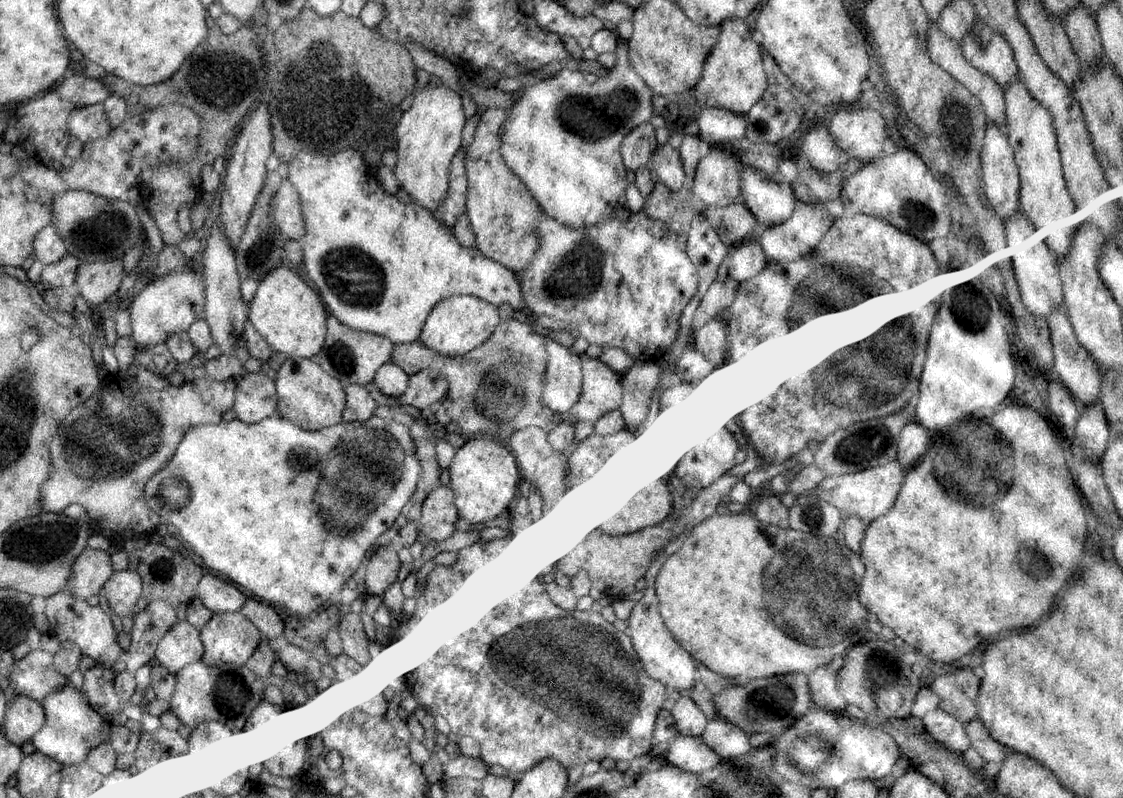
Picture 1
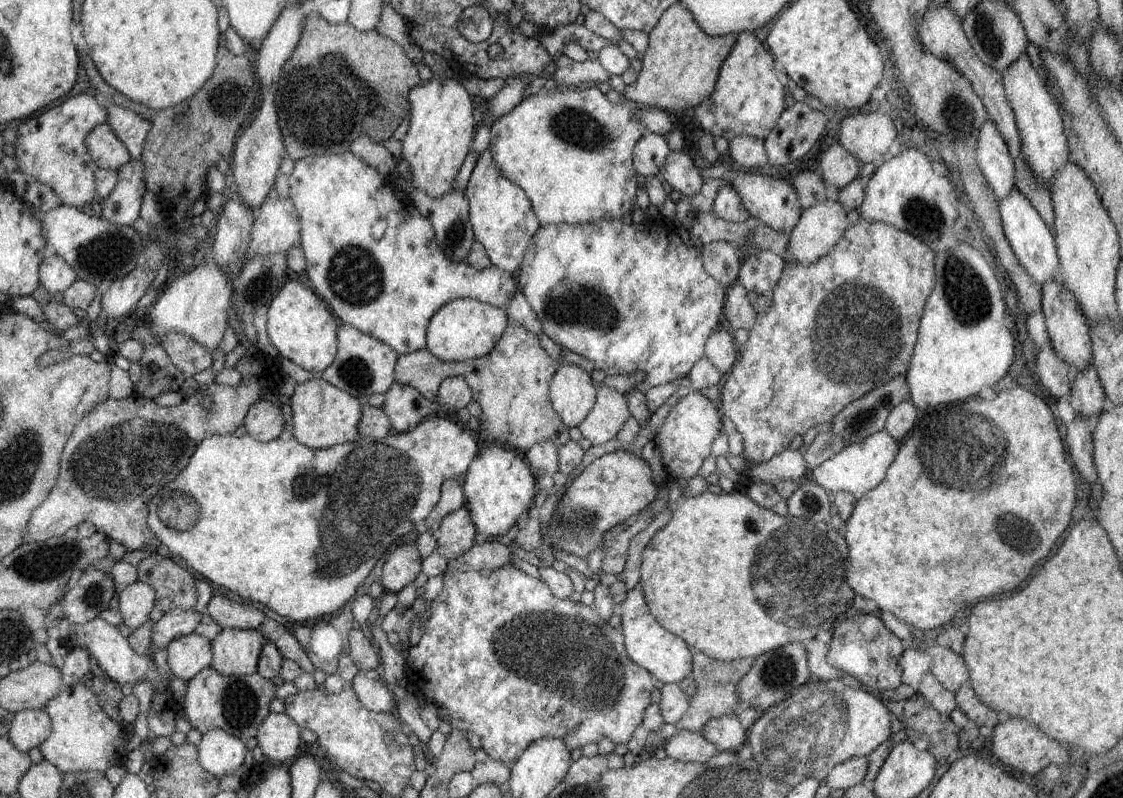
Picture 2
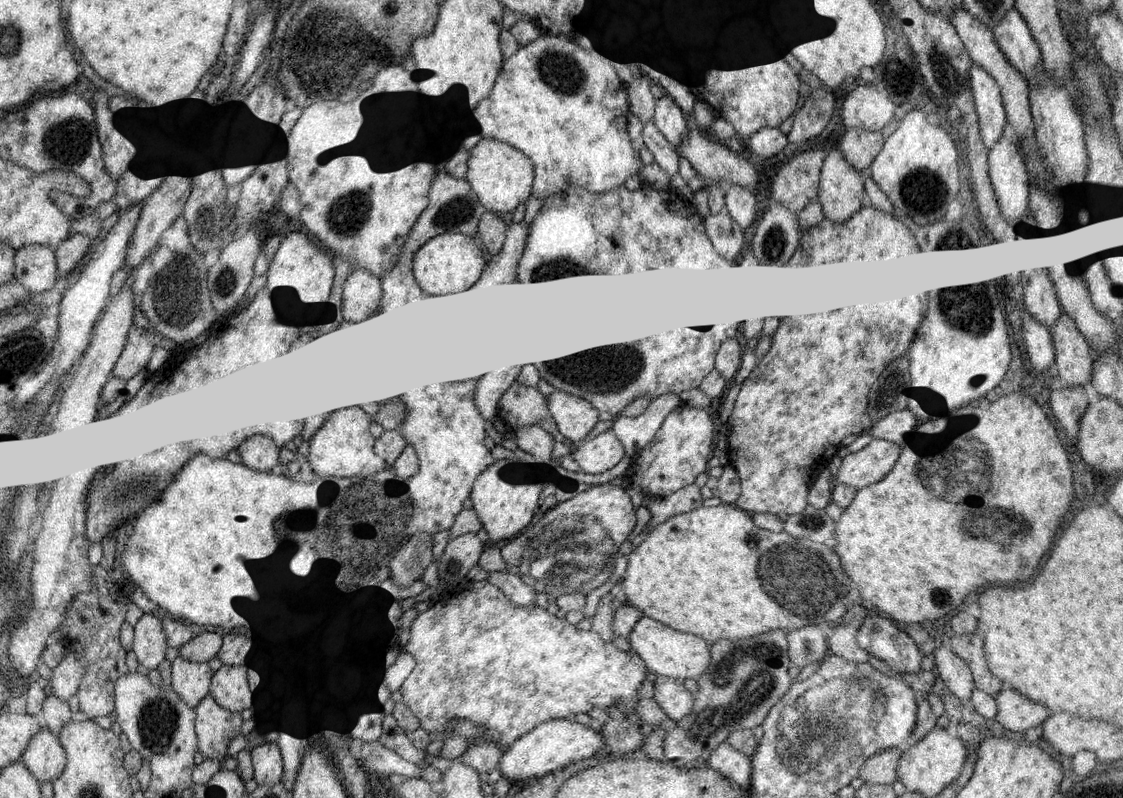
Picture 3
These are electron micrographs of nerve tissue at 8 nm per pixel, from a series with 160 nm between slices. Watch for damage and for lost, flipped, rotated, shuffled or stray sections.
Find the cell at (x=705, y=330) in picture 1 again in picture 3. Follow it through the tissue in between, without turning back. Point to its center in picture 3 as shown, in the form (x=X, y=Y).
(x=728, y=363)

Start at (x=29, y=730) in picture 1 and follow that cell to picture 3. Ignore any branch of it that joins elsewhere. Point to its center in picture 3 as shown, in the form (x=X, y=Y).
(x=46, y=759)

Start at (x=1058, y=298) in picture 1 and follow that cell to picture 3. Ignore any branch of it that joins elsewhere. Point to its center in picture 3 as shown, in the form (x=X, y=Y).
(x=1006, y=166)

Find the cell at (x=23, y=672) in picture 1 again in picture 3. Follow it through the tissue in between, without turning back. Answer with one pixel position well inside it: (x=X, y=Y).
(x=5, y=742)

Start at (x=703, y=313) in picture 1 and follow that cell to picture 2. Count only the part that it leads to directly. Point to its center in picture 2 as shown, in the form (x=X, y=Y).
(x=739, y=312)

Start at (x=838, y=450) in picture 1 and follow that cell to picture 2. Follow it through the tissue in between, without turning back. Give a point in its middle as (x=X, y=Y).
(x=867, y=416)

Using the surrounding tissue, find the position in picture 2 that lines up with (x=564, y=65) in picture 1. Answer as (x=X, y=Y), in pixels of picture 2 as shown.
(x=575, y=82)

